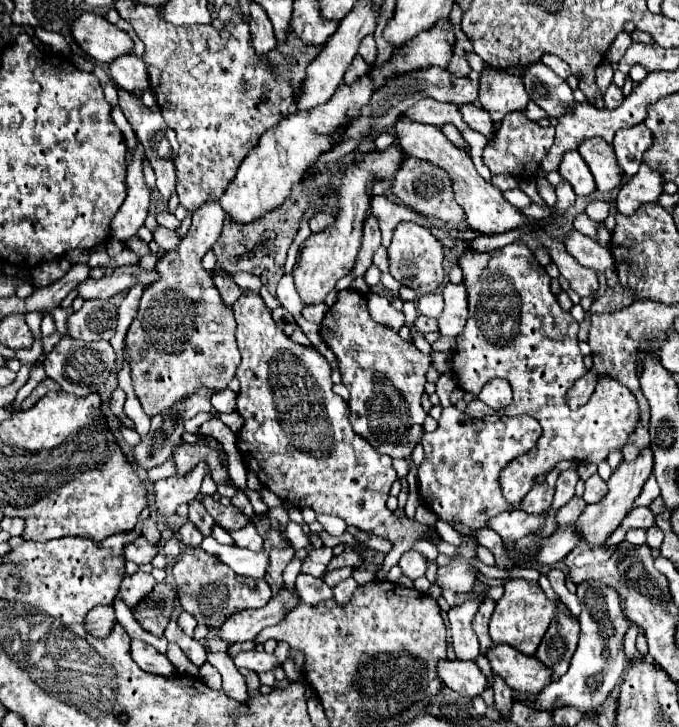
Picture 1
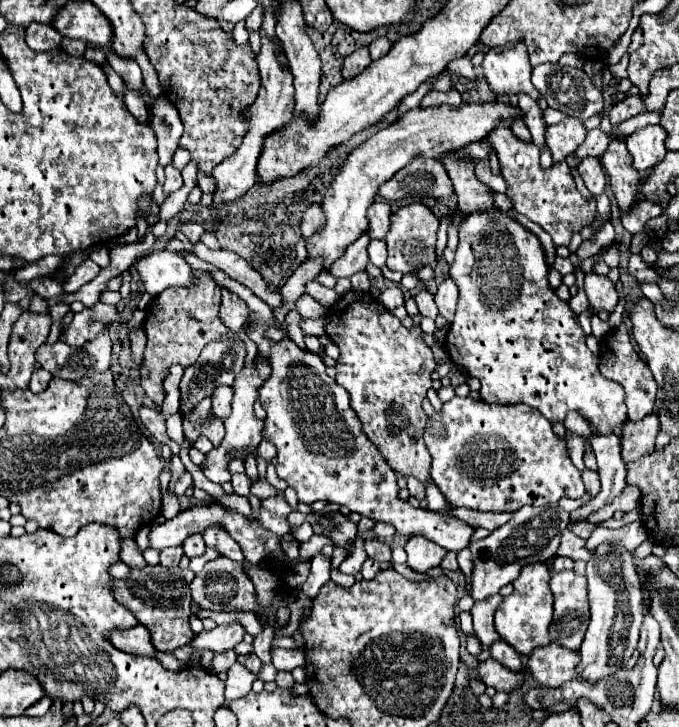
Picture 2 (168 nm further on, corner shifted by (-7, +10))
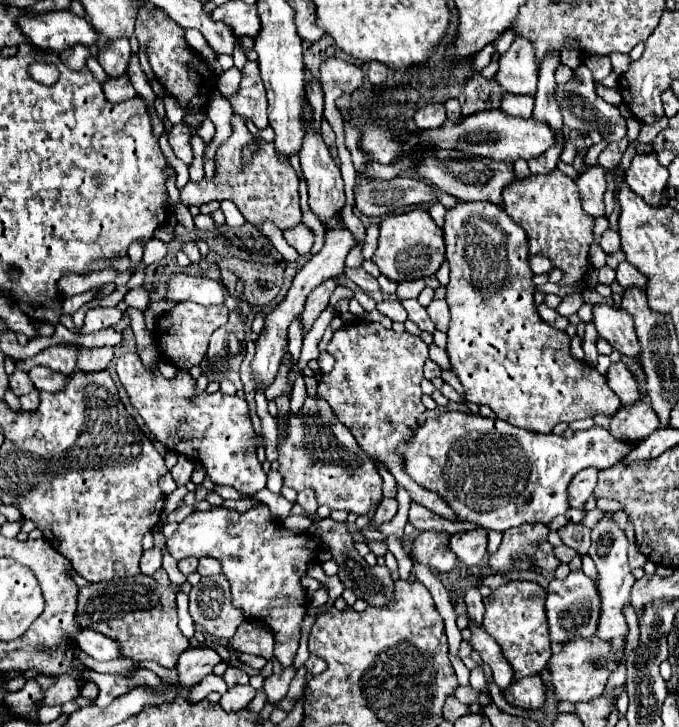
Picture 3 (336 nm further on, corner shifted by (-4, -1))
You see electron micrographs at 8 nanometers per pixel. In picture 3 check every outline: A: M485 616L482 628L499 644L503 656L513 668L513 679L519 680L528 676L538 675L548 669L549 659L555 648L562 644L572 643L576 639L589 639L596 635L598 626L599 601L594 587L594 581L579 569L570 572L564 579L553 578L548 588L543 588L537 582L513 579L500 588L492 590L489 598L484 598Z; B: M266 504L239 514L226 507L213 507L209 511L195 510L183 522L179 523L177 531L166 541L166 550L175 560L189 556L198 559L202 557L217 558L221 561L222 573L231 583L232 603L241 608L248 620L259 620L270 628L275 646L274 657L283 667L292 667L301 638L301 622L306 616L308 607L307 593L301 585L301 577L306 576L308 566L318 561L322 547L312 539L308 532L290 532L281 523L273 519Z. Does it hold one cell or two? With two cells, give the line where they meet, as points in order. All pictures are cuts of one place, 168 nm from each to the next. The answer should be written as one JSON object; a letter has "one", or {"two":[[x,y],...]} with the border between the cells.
{"A":{"two":[[546,588],[544,602],[545,618],[547,620],[548,638],[553,647]]},"B":"one"}

